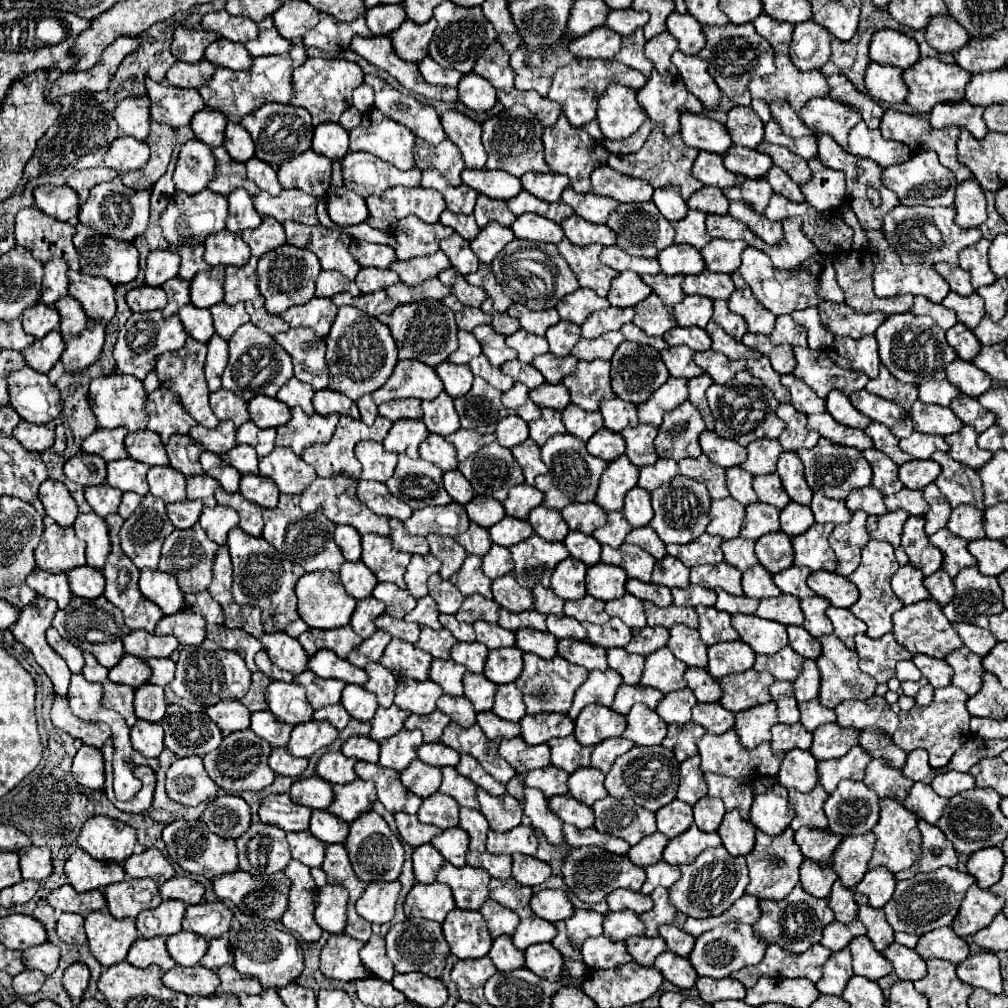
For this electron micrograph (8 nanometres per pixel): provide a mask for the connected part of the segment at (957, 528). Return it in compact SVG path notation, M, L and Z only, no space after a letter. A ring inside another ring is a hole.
M958 505L952 509L950 521L948 521L948 529L966 539L966 541L974 541L974 539L982 539L984 537L984 529L982 529L982 511L970 505Z

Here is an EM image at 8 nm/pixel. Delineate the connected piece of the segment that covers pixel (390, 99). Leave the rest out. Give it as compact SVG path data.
M366 75L364 83L370 85L376 93L374 107L392 121L408 127L418 139L426 141L428 145L438 145L446 139L440 117L432 105L422 103L412 95L402 95L376 75Z

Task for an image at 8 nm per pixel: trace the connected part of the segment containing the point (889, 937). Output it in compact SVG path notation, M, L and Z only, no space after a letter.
M862 905L858 909L858 919L866 925L868 929L868 937L874 943L874 947L878 951L882 951L884 947L888 947L894 941L894 931L886 921L886 915L882 909L874 909L870 905Z

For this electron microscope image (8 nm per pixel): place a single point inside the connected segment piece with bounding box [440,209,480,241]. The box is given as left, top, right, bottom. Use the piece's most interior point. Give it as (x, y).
(464, 225)

